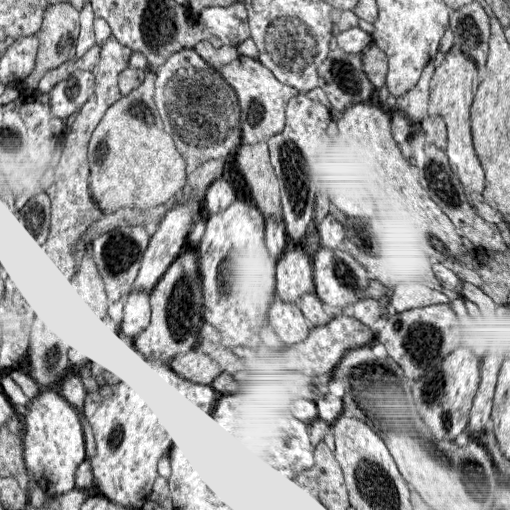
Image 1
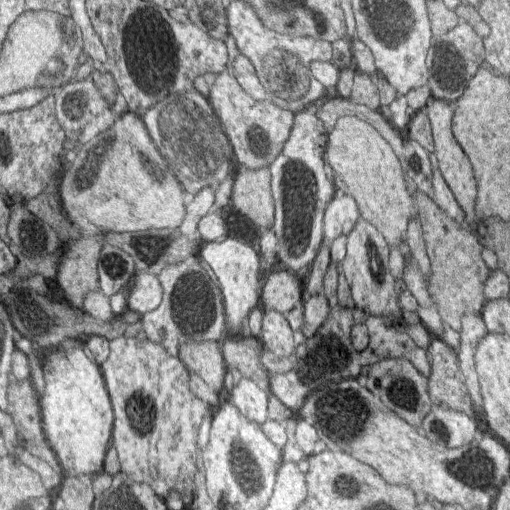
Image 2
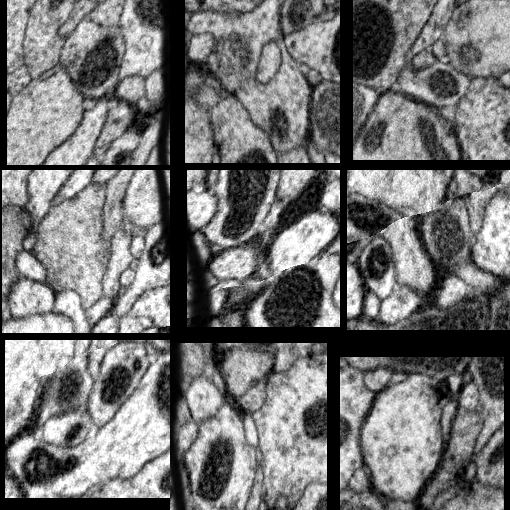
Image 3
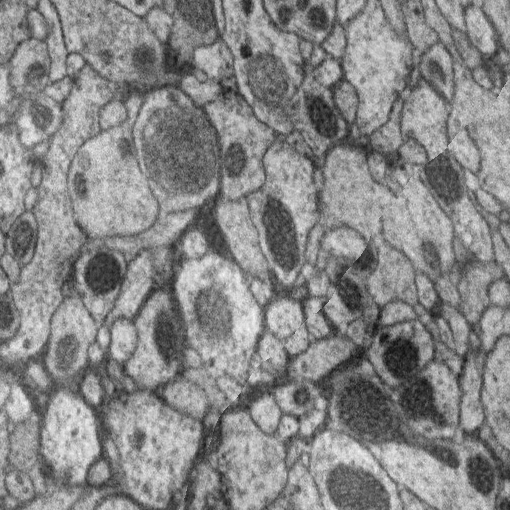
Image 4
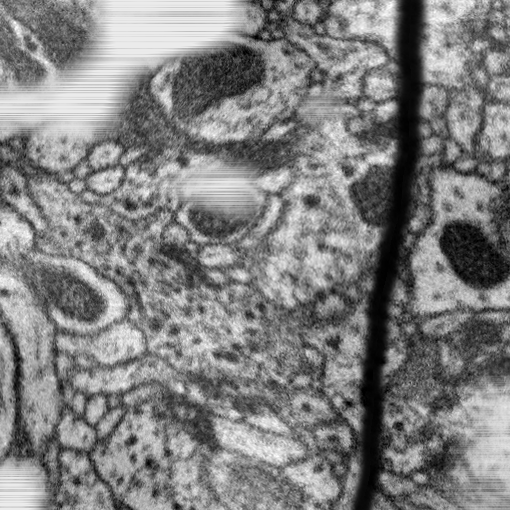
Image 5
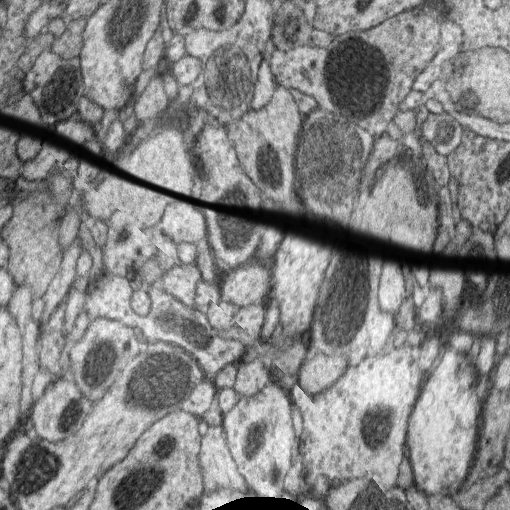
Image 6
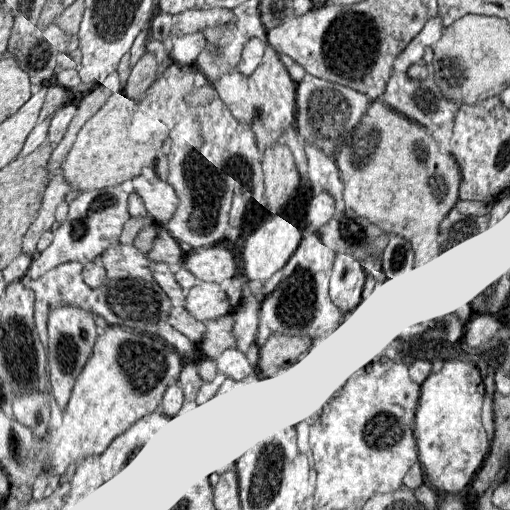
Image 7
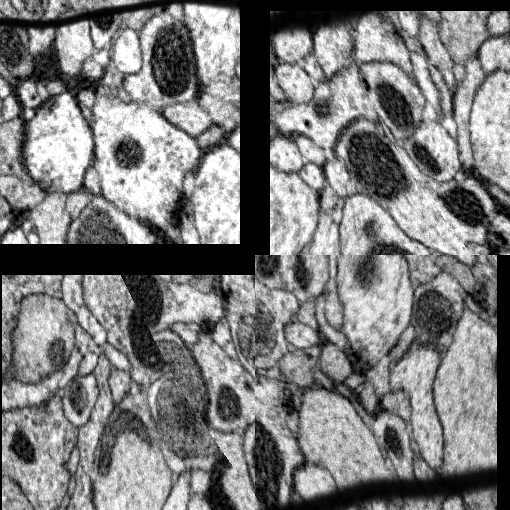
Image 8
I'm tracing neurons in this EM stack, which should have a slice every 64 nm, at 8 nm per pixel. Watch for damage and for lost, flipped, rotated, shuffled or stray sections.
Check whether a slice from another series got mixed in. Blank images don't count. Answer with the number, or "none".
5

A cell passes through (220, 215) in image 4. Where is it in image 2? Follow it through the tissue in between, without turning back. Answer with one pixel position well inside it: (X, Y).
(253, 191)

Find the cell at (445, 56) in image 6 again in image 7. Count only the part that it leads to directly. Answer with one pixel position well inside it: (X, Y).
(421, 102)

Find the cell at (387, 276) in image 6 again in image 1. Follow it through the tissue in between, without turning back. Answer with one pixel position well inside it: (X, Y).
(137, 312)

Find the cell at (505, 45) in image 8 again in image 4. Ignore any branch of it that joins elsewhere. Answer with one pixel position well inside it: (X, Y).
(497, 322)

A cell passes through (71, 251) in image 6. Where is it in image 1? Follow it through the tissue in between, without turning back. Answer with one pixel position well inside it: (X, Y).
(471, 292)

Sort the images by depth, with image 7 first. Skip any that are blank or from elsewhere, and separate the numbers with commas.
7, 3, 2, 6, 8, 1, 4

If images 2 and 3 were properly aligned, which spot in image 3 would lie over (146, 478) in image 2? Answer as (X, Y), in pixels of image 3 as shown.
(312, 480)

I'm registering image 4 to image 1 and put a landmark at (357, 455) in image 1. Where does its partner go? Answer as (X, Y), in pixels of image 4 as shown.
(336, 467)

